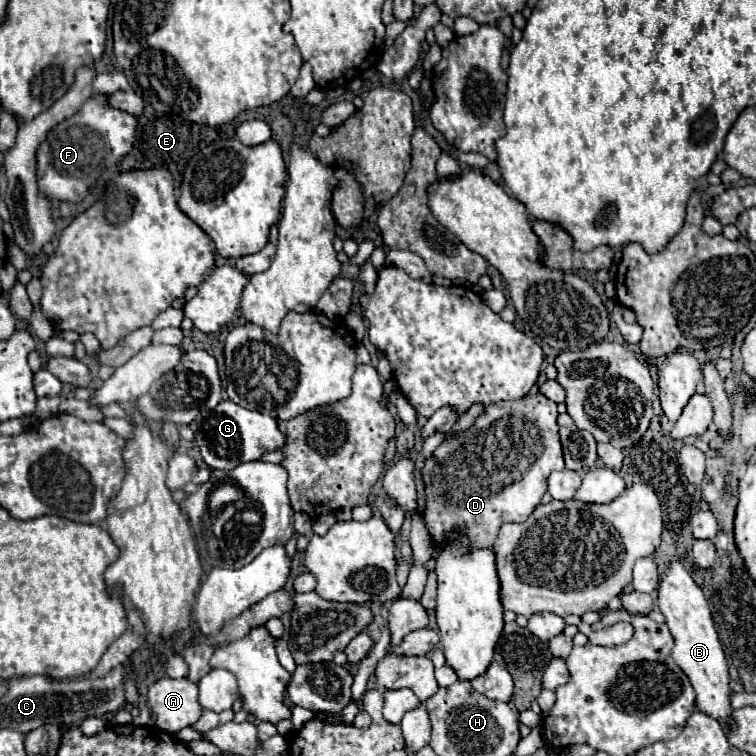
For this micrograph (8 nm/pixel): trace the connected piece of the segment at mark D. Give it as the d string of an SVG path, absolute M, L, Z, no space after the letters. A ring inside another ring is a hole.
M533 391L519 401L499 401L487 405L471 429L467 429L455 439L443 441L437 447L433 457L427 459L423 467L423 479L427 489L427 509L423 519L427 523L433 543L445 543L445 533L453 525L459 525L461 531L451 531L447 535L447 541L455 539L459 533L465 533L473 547L491 547L503 523L523 523L533 513L533 509L541 503L543 493L547 491L549 473L553 469L565 467L557 415L557 405L545 399L545 395Z

